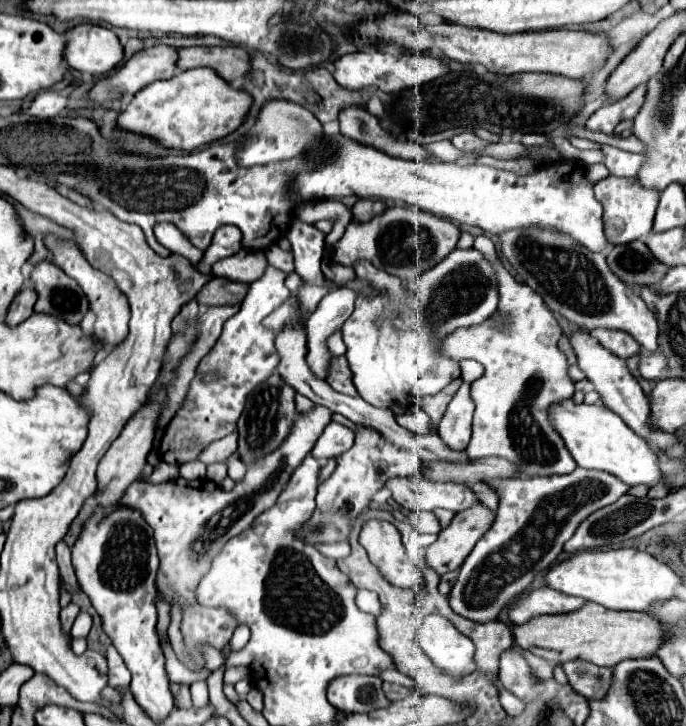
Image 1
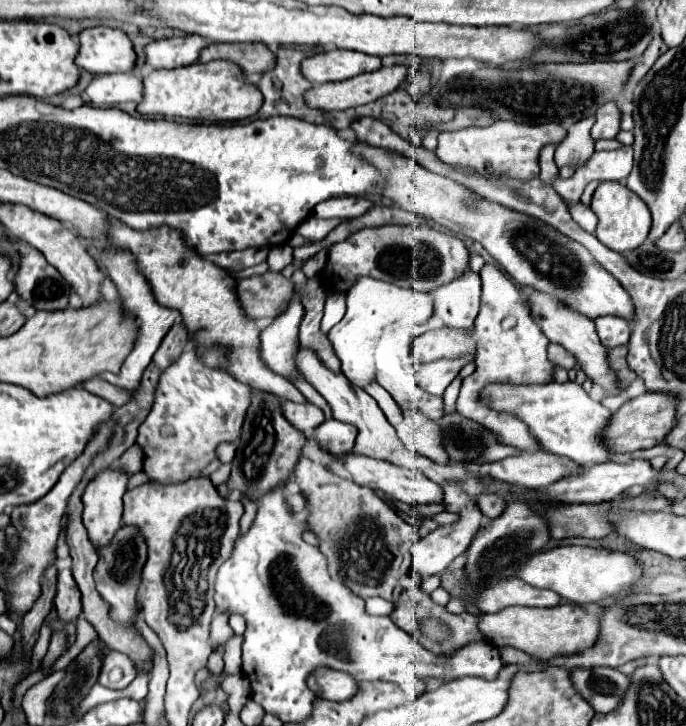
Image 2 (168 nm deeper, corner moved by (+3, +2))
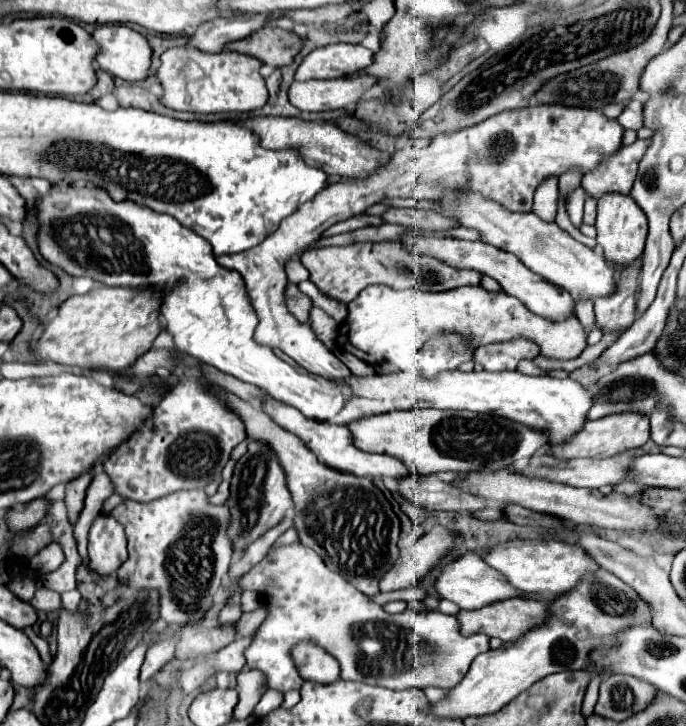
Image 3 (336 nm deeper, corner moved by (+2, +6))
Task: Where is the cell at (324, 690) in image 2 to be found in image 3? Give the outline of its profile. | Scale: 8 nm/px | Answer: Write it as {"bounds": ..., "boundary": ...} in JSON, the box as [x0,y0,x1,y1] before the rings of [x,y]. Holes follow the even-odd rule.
{"bounds":[293,642,339,684],"boundary":[[[301,642],[293,648],[293,660],[303,680],[331,684],[339,680],[339,662],[311,642]]]}

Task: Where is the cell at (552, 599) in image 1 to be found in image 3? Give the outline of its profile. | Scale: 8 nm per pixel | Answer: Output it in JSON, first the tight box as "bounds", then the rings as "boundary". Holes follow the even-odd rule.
{"bounds":[435,552,523,610],"boundary":[[[467,552],[459,560],[447,564],[441,570],[441,574],[435,582],[435,588],[437,588],[441,598],[447,598],[447,600],[455,602],[463,610],[475,610],[475,608],[495,604],[497,600],[523,596],[519,590],[513,590],[513,586],[509,586],[509,582],[505,582],[503,574],[497,574],[497,570],[493,570],[489,564],[485,564],[483,558],[477,552]]]}

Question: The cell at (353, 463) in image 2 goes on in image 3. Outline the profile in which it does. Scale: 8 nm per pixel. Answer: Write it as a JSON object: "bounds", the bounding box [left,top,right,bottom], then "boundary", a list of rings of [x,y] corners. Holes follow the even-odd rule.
{"bounds":[263,400,411,480],"boundary":[[[265,400],[263,408],[279,426],[297,434],[315,452],[319,462],[323,462],[329,468],[349,472],[349,474],[355,474],[355,476],[367,476],[367,478],[395,478],[395,480],[401,480],[401,478],[411,476],[411,470],[401,460],[397,460],[393,456],[387,456],[387,454],[371,454],[371,452],[363,452],[363,450],[355,448],[353,440],[351,440],[351,434],[345,426],[329,426],[327,422],[313,422],[313,420],[305,418],[299,410],[293,410],[293,406],[285,406],[283,402],[277,402],[277,400]]]}

